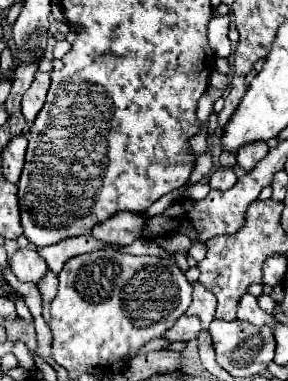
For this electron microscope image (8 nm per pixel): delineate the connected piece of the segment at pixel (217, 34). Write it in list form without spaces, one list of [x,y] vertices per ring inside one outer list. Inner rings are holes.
[[[213,17],[209,21],[209,47],[217,57],[227,57],[231,53],[229,17]]]

